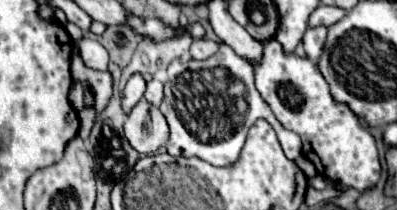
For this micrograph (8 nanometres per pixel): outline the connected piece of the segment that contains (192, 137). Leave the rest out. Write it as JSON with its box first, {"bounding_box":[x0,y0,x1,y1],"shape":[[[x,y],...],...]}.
{"bounding_box":[160,44,302,166],"shape":[[[220,44],[218,52],[208,58],[208,60],[188,60],[188,62],[178,62],[174,60],[168,68],[168,82],[164,84],[164,100],[160,104],[160,110],[170,126],[170,140],[166,144],[166,152],[172,156],[198,156],[204,162],[210,162],[212,166],[230,166],[236,164],[240,150],[244,146],[246,134],[250,126],[258,120],[264,118],[276,132],[278,140],[282,144],[282,150],[288,158],[296,158],[302,154],[302,140],[296,132],[286,130],[270,112],[268,104],[262,100],[260,92],[254,86],[254,72],[248,60],[242,60],[230,46]]]}

